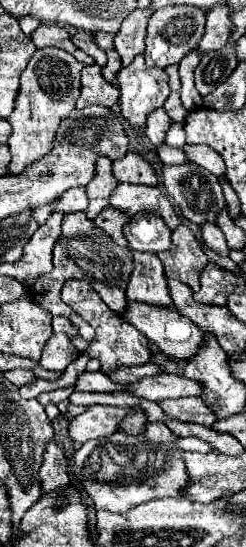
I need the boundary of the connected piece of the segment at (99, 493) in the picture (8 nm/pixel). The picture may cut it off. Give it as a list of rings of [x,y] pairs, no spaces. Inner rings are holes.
[[[161,421],[147,423],[143,435],[129,437],[123,433],[113,433],[109,437],[99,437],[83,443],[71,457],[71,473],[83,485],[95,509],[107,509],[113,513],[123,513],[139,503],[175,497],[187,483],[185,465],[181,451],[173,445],[175,435]],[[157,453],[163,453],[163,465],[157,467]]]

